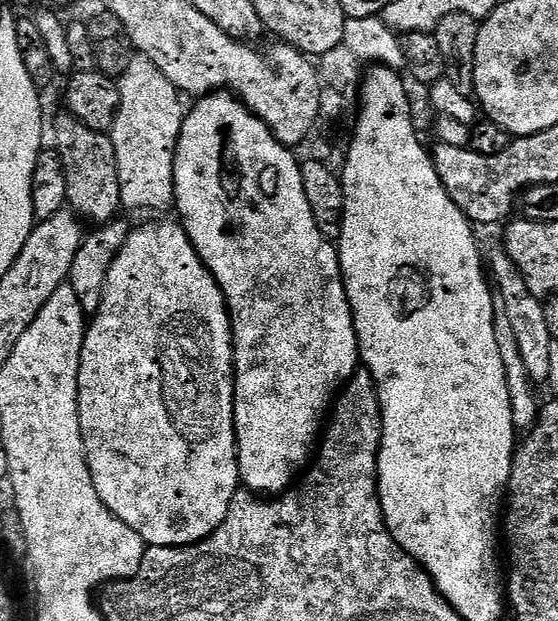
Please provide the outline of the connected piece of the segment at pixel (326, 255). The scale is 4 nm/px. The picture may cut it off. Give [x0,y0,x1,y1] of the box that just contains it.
[173,90,359,497]

